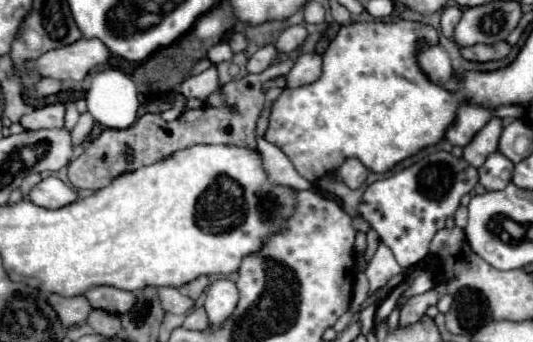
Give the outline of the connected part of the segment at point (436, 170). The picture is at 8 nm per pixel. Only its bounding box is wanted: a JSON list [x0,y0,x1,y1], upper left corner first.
[359,150,477,268]

